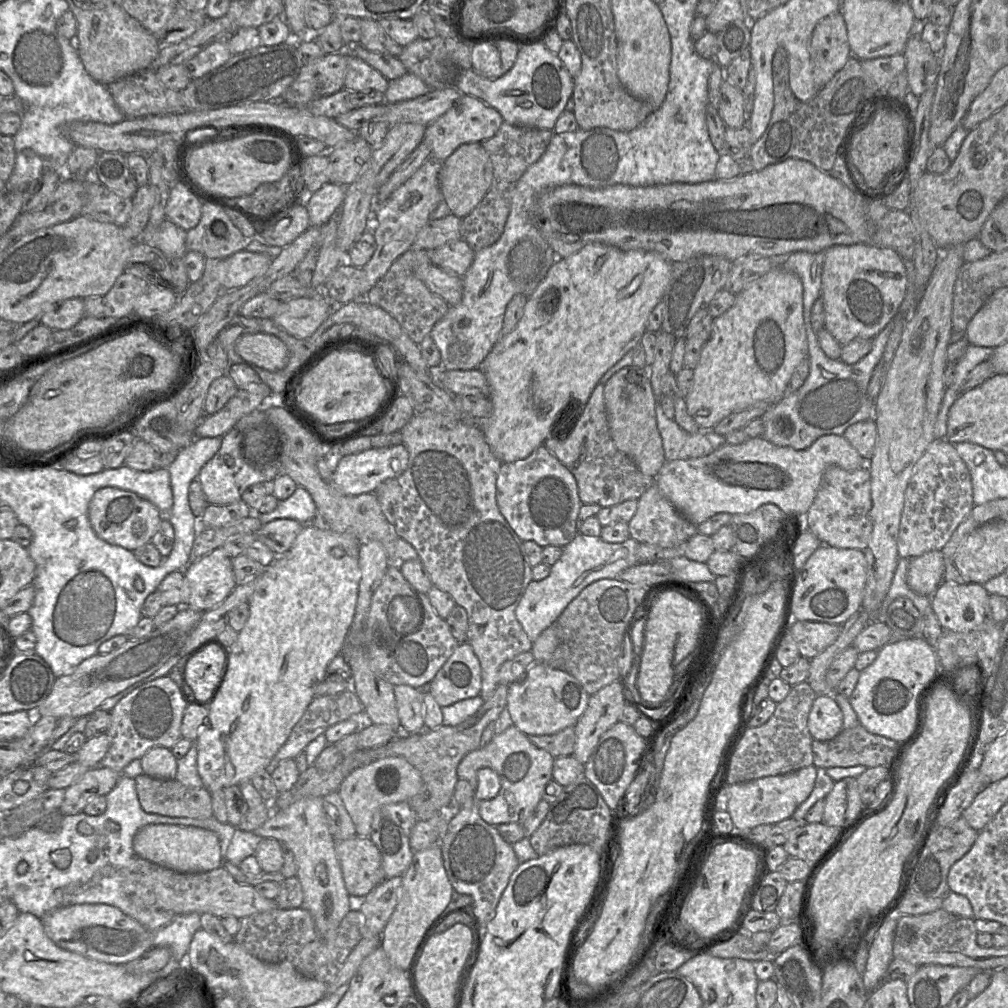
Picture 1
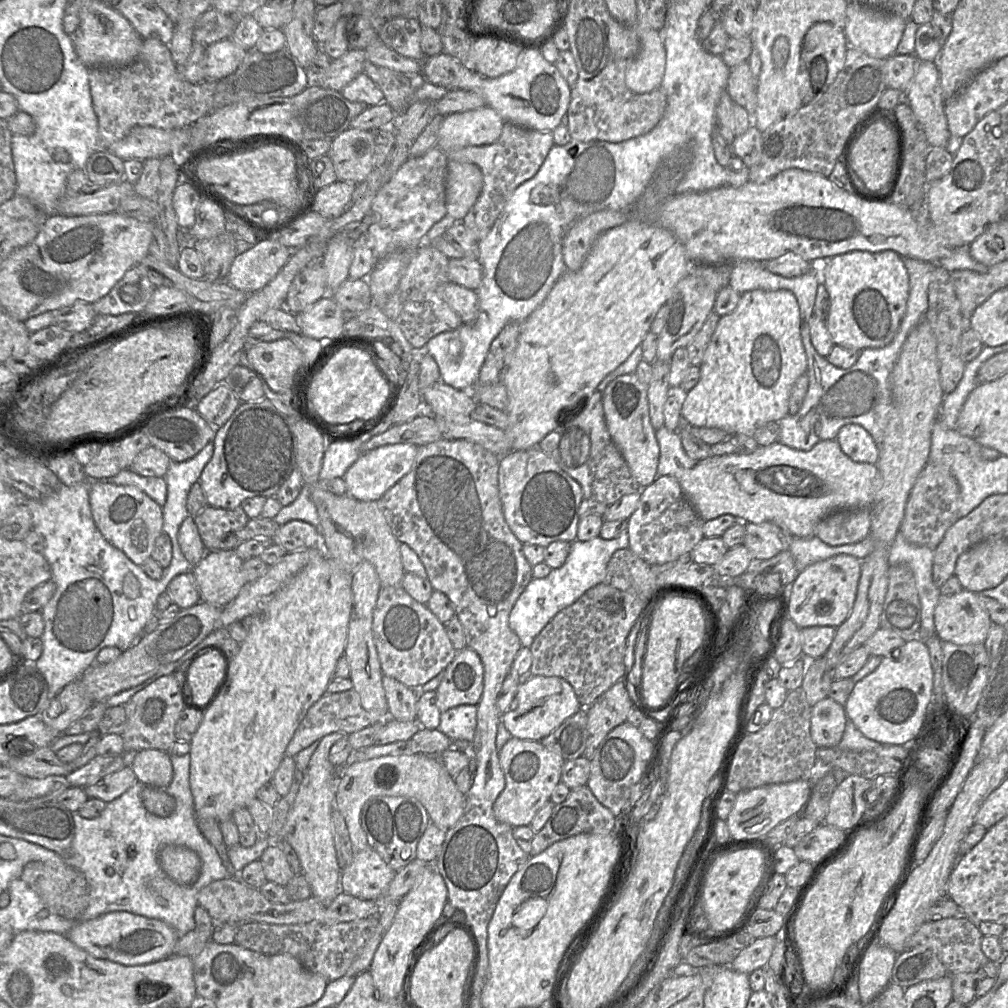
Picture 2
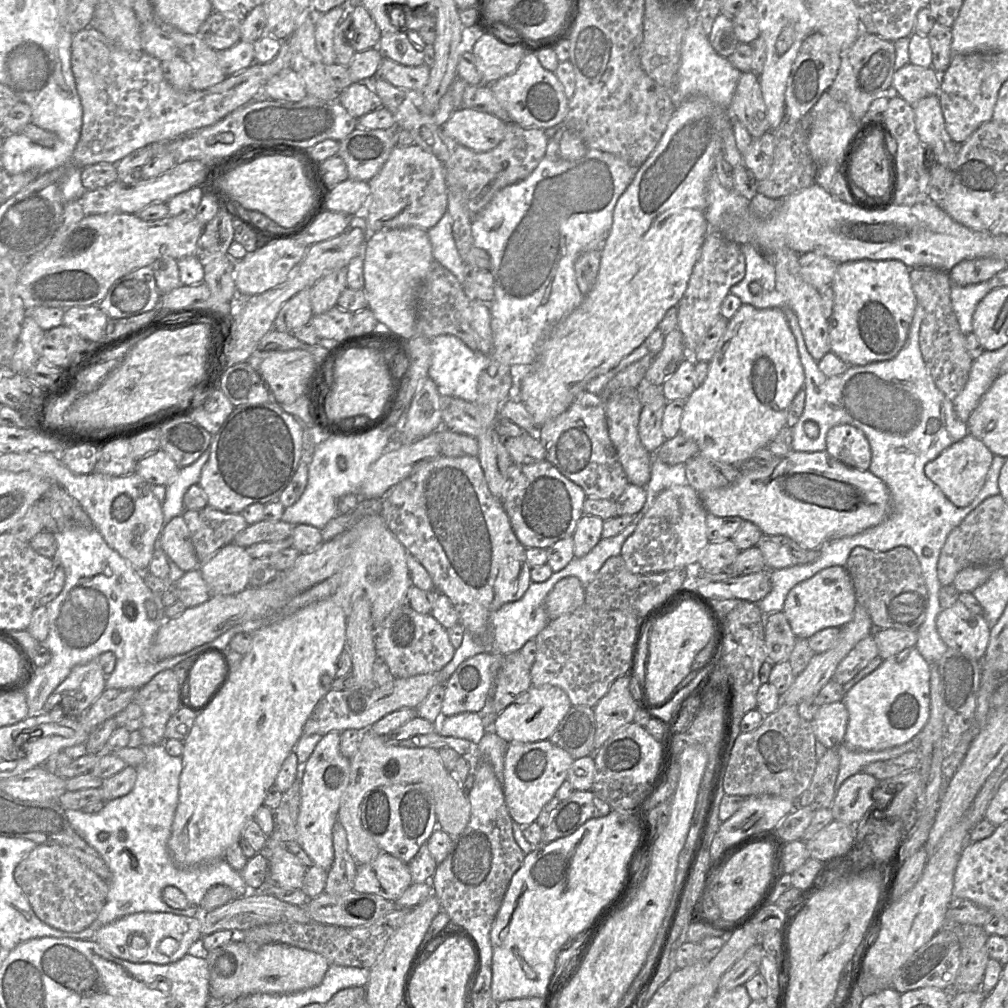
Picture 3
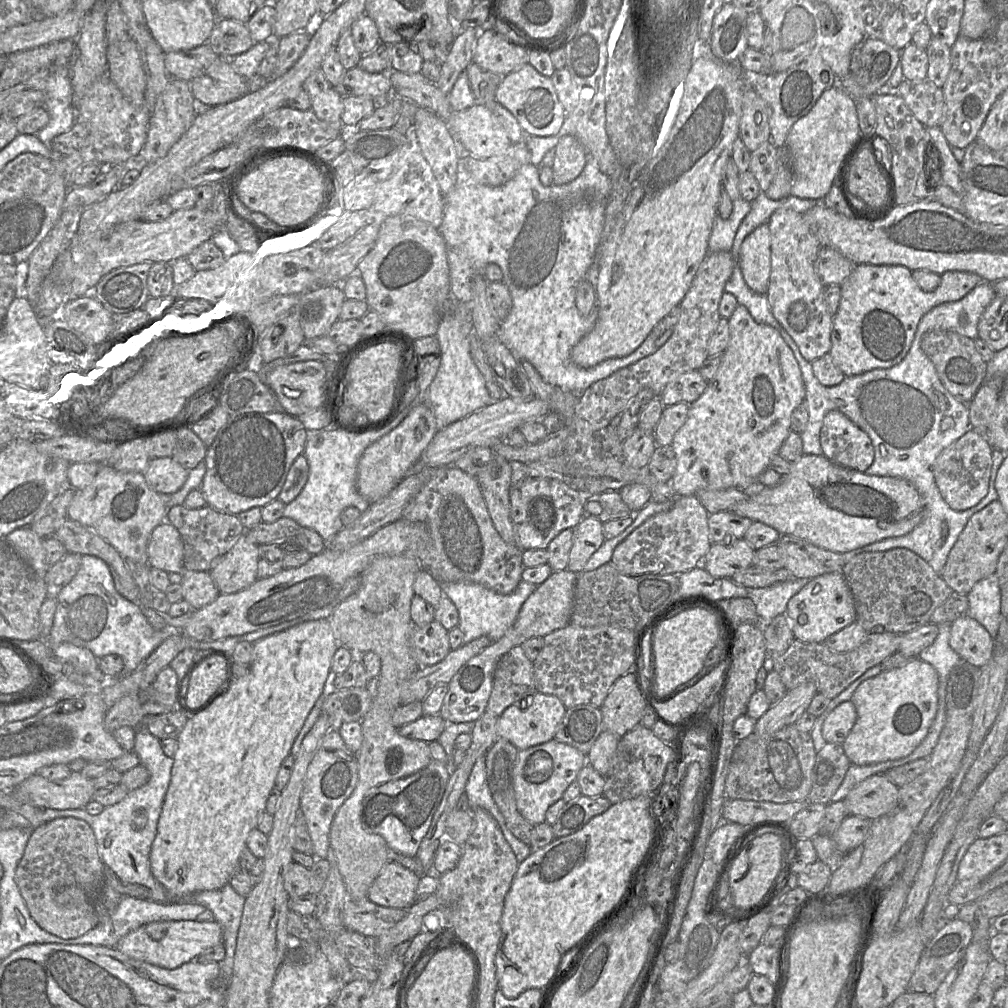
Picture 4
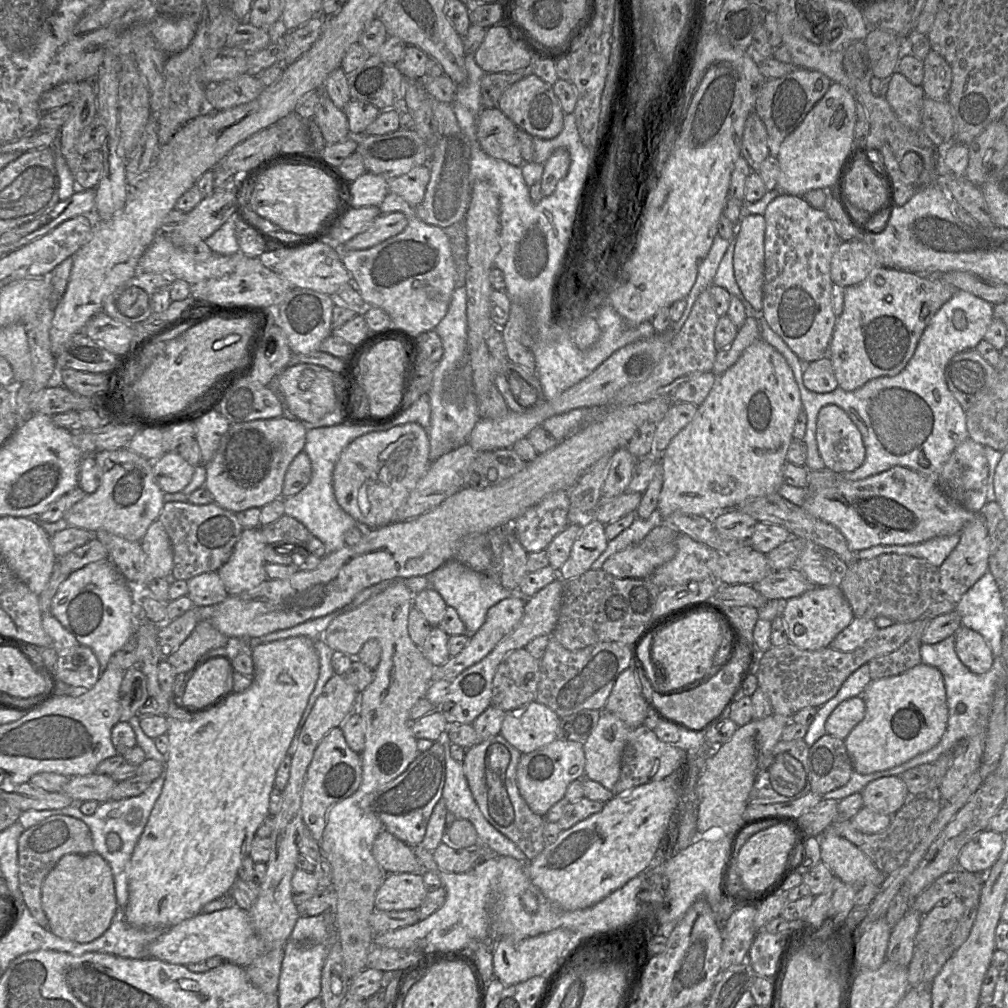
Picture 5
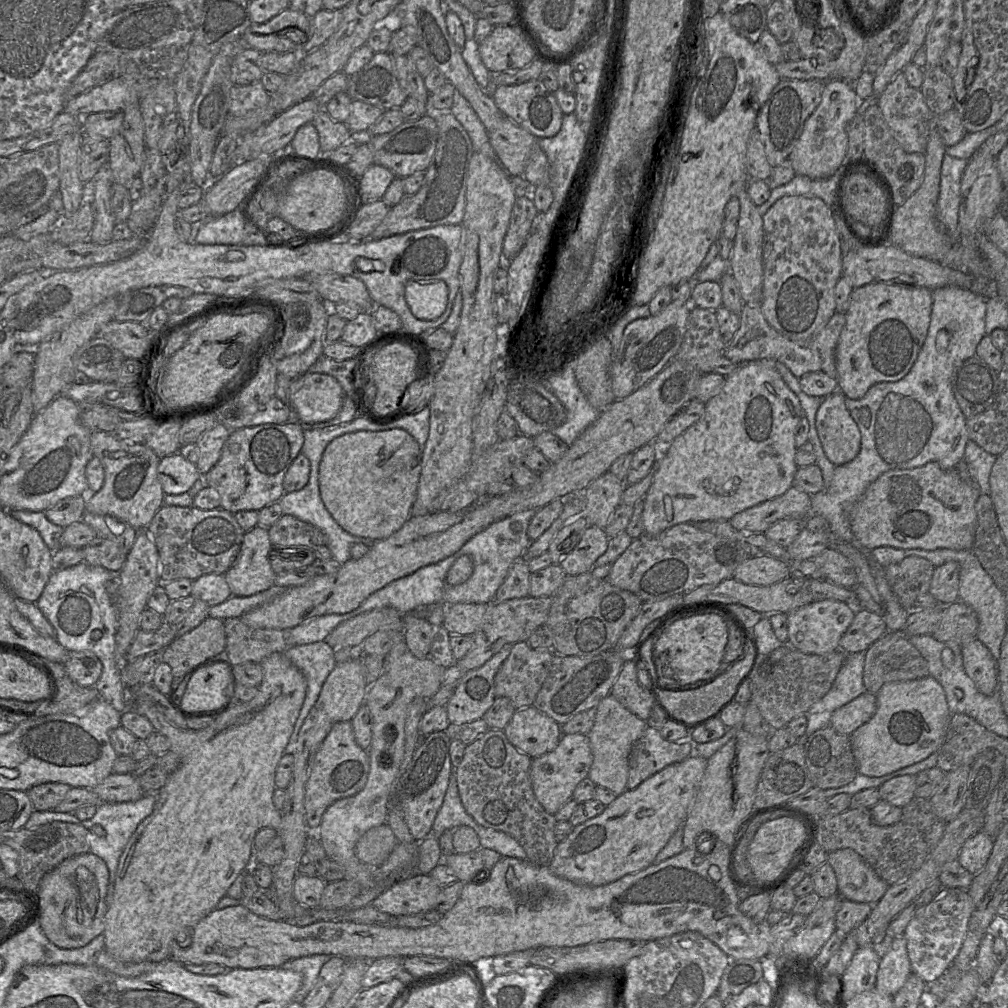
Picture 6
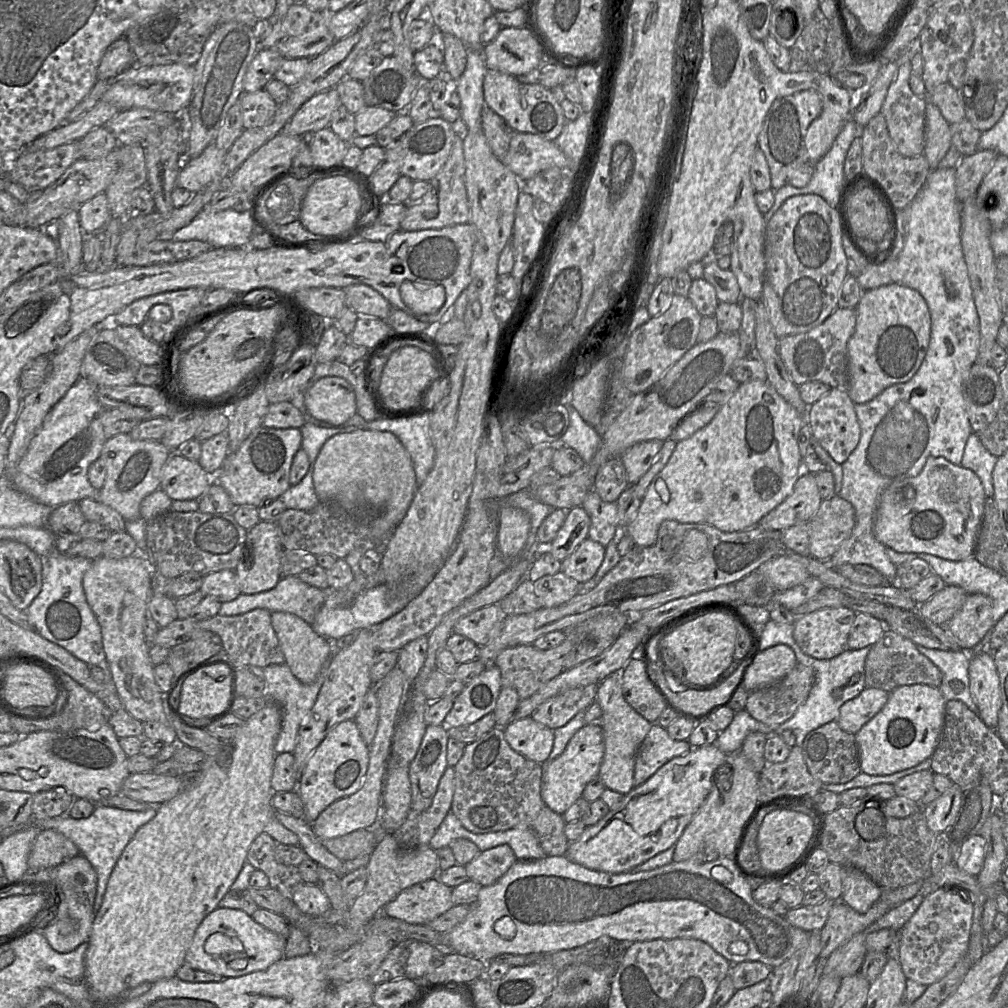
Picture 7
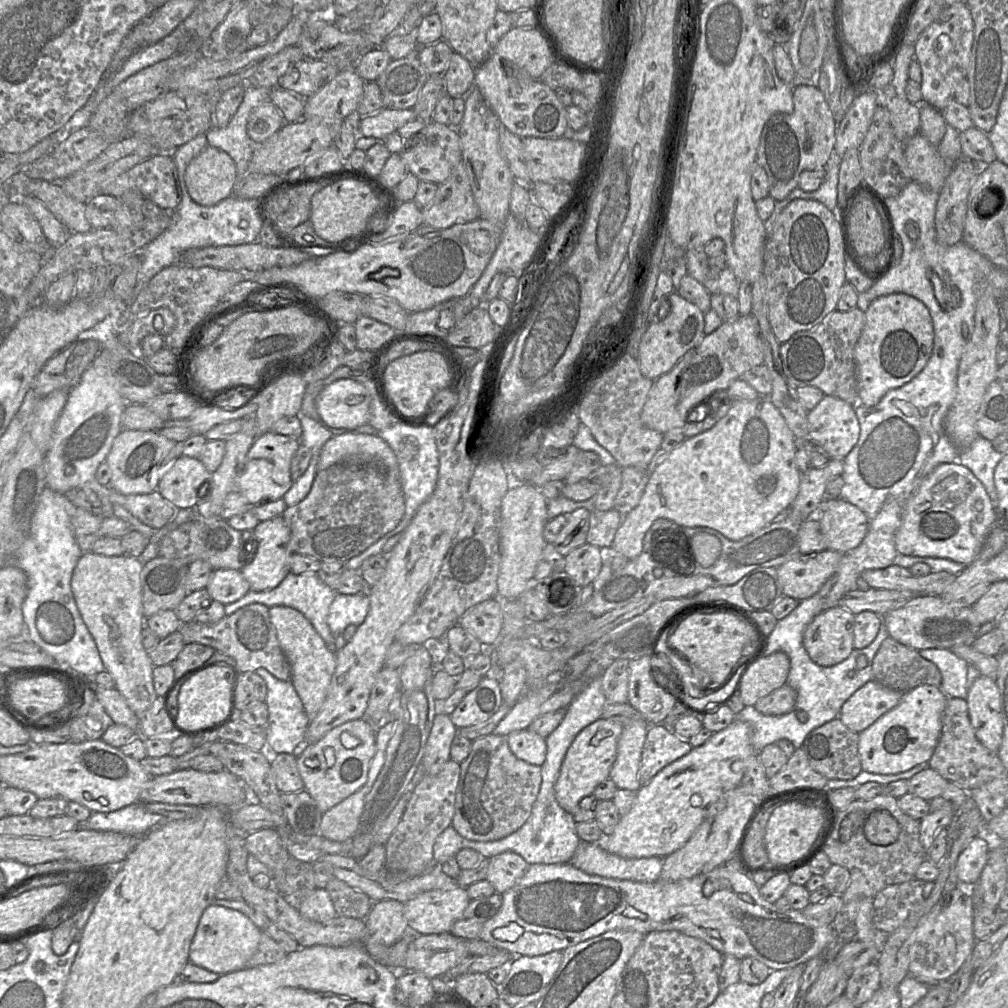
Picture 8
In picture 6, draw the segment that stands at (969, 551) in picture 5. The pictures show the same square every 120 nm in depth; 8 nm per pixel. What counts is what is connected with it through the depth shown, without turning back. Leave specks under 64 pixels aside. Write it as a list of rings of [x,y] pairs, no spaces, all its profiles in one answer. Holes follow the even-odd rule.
[[[948,561],[941,566],[934,567],[928,593],[942,605],[958,601],[959,575],[960,565],[955,561]]]

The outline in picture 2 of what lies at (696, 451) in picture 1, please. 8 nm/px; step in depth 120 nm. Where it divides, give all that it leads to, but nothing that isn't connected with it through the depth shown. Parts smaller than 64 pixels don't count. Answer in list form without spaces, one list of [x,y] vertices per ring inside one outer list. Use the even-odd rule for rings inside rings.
[[[663,426],[656,431],[656,439],[659,445],[656,478],[680,478],[684,472],[696,465],[697,462],[686,454],[678,432],[670,432]]]

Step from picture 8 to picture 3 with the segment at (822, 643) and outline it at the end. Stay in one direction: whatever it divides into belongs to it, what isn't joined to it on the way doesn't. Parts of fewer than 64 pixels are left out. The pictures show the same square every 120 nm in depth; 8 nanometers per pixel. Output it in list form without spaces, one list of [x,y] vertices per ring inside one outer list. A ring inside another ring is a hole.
[[[843,566],[825,568],[797,584],[787,595],[783,613],[797,639],[809,639],[826,628],[841,628],[853,617],[856,593],[851,578]]]

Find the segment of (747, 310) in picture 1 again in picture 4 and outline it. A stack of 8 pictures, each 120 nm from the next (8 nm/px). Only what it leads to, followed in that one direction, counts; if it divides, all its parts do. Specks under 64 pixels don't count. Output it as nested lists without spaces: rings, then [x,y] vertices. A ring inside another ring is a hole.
[[[739,304],[729,317],[728,324],[730,339],[721,355],[720,366],[703,394],[690,404],[687,419],[670,444],[677,461],[670,481],[676,496],[691,496],[703,490],[745,488],[757,481],[787,438],[792,412],[805,399],[799,365],[775,328],[756,323],[748,310]]]

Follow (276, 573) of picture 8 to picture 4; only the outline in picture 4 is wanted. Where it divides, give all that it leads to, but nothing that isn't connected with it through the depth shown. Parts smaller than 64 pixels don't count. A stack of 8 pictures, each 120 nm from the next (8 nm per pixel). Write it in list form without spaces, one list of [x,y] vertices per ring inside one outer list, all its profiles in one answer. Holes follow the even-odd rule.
[[[243,534],[212,566],[209,574],[220,594],[246,589],[257,579],[258,546]]]

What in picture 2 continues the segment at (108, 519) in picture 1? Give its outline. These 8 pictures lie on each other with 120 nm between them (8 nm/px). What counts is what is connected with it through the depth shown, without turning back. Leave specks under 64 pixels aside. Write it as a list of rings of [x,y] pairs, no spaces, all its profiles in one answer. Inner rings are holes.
[[[88,479],[88,488],[92,517],[102,536],[133,563],[142,566],[151,557],[156,538],[163,532],[162,507],[135,486]]]

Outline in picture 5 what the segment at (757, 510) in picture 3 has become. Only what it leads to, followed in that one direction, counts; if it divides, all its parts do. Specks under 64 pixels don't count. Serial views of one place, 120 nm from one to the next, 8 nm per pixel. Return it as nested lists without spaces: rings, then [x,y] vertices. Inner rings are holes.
[[[894,466],[879,474],[857,481],[847,480],[843,474],[827,468],[818,471],[808,470],[806,490],[807,495],[801,506],[803,510],[836,527],[853,552],[878,545],[918,544],[935,537],[957,534],[977,515],[947,497],[940,490],[935,479],[929,479],[902,466]]]

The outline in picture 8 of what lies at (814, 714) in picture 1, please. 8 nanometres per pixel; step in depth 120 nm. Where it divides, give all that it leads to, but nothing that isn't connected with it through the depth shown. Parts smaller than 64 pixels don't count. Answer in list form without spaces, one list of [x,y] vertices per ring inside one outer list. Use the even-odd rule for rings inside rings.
[[[870,680],[843,704],[838,718],[850,731],[860,733],[896,707],[903,693]]]

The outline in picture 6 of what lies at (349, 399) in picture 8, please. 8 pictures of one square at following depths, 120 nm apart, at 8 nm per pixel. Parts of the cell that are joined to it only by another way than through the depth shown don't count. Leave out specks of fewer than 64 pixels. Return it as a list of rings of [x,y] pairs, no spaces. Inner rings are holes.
[[[306,372],[301,376],[293,379],[290,386],[290,394],[291,409],[297,413],[299,423],[300,421],[307,423],[316,423],[330,420],[337,415],[344,401],[344,390],[341,384],[335,377],[325,373]]]

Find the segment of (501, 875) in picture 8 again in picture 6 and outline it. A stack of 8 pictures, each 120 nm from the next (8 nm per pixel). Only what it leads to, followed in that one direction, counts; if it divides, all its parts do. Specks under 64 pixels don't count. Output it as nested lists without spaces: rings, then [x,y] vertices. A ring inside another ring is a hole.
[[[480,847],[469,853],[442,856],[440,863],[449,866],[457,876],[458,881],[467,883],[474,882],[479,877],[488,877],[489,872],[501,858],[501,854],[498,852]]]

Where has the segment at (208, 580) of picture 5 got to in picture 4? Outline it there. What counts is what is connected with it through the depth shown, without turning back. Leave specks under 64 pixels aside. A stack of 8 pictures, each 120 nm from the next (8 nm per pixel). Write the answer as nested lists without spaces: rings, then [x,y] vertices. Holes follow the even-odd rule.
[[[185,571],[181,585],[184,600],[192,610],[212,603],[220,594],[209,572],[205,571]]]

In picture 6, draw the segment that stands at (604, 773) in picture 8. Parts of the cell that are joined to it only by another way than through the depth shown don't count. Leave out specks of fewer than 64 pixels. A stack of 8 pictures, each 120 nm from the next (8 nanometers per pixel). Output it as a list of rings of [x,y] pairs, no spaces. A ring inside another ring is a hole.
[[[585,734],[563,735],[553,751],[532,759],[530,777],[533,792],[546,812],[554,815],[572,799],[576,786],[588,776],[592,762],[590,741]]]

